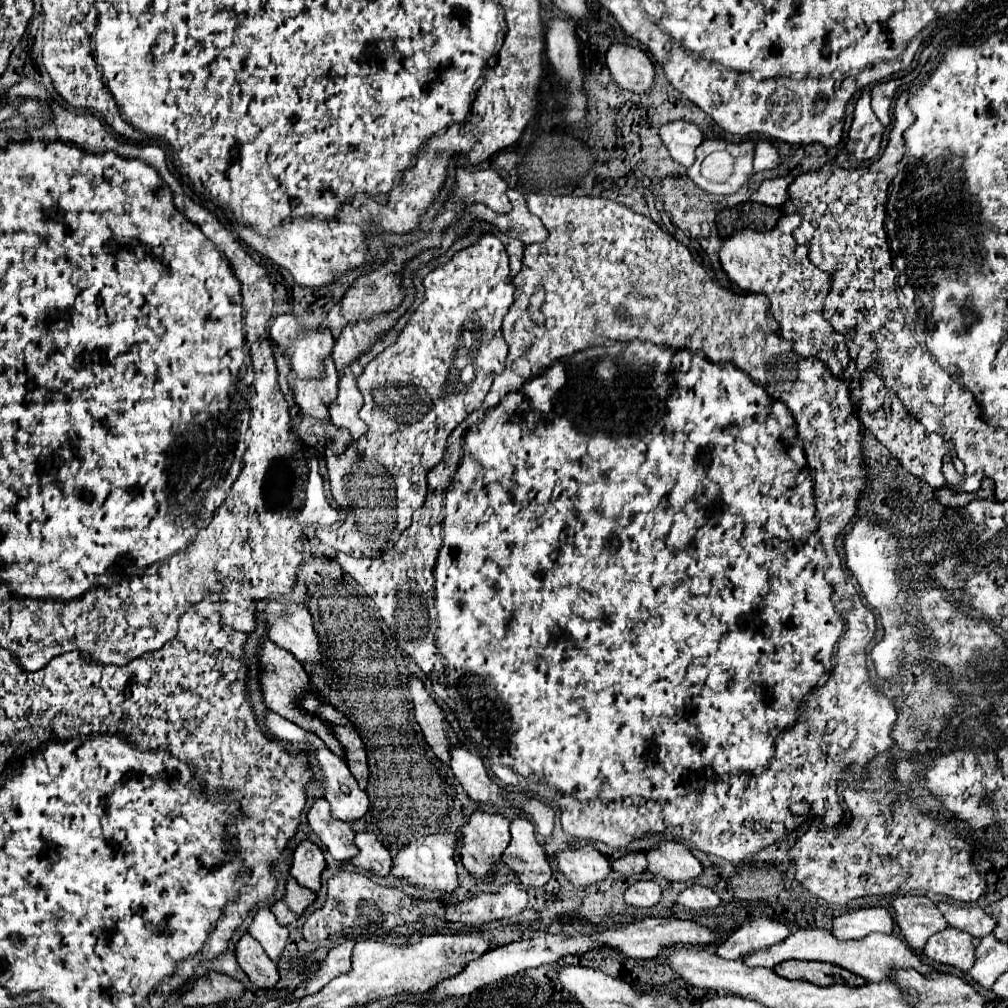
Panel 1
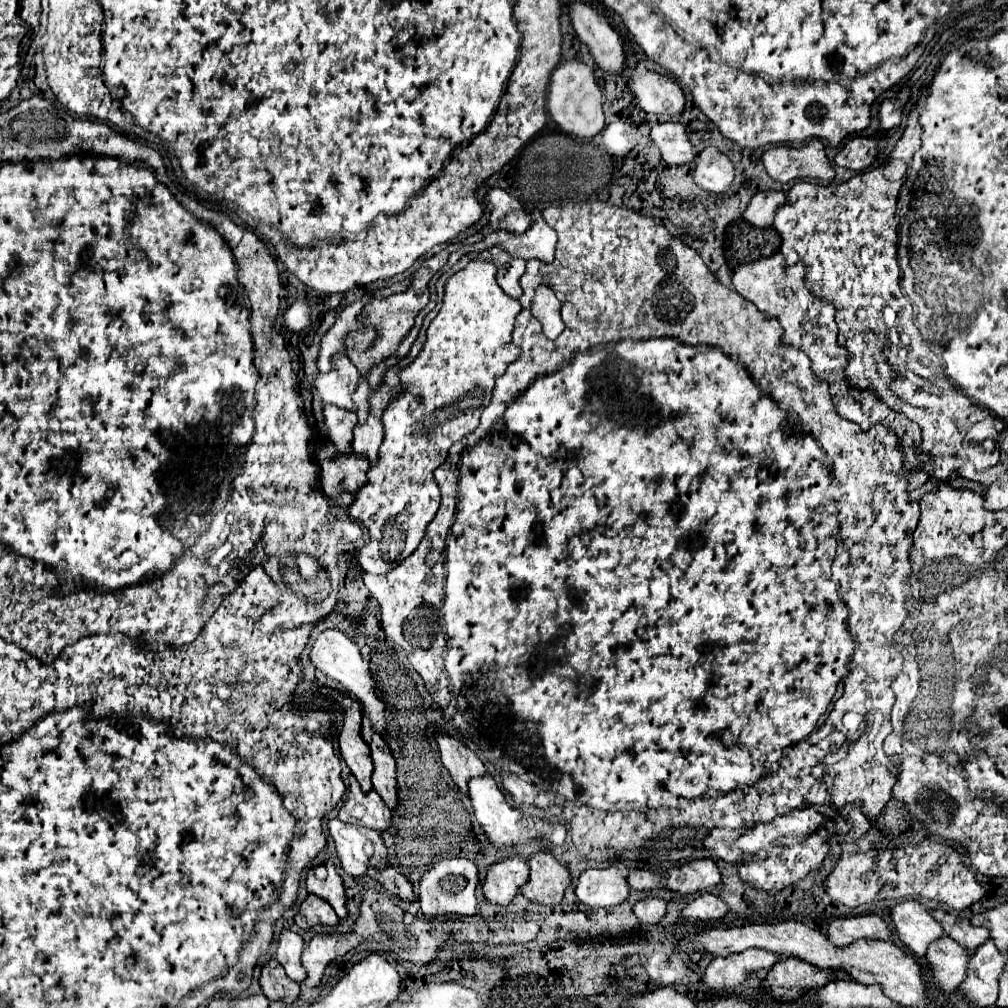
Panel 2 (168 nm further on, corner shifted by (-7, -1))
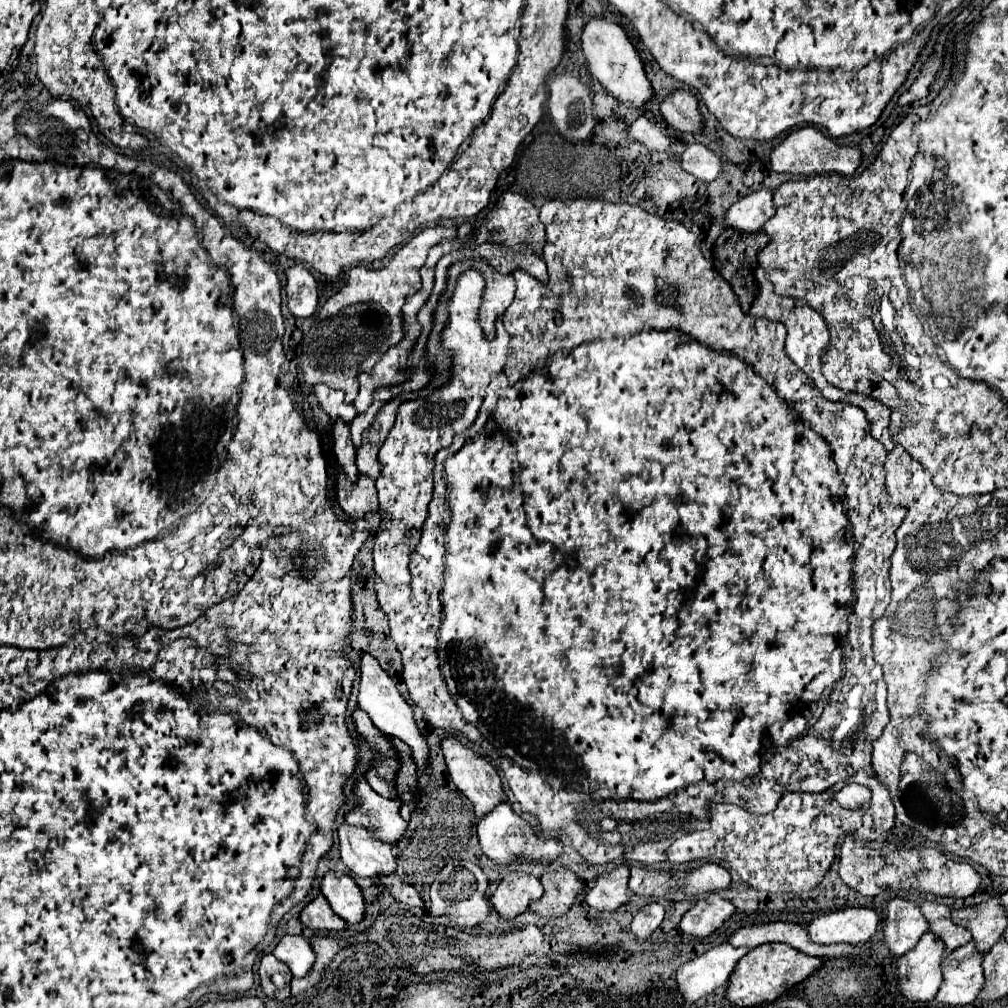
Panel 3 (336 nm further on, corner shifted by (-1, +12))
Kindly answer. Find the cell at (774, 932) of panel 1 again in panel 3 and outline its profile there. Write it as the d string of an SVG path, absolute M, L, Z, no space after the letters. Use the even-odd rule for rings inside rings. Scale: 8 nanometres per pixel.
M726 942L680 966L676 974L676 982L684 1000L696 1002L698 998L708 996L718 986L726 984L738 960L744 954L748 954L748 950L750 948L732 948Z

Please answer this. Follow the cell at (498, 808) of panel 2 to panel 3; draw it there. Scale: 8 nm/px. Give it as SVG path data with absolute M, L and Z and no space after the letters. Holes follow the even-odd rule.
M500 802L490 812L486 812L478 820L476 828L478 828L478 840L482 846L482 852L498 864L508 864L518 858L528 858L528 860L536 860L536 862L540 862L540 860L552 862L556 856L562 854L562 842L558 838L538 834L534 830L534 826L530 826L518 812L514 812L508 802Z

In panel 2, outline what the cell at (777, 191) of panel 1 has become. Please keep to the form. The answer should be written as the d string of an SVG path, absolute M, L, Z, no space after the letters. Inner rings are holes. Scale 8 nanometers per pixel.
M760 191L752 197L748 209L744 211L744 221L754 227L770 227L774 221L774 213L780 205L786 203L786 195L782 191Z

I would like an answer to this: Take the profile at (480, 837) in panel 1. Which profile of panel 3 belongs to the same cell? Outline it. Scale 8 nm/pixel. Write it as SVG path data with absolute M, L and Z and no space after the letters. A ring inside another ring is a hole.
M512 870L498 882L490 902L504 918L512 918L524 912L530 900L538 900L542 892L542 884L536 876Z

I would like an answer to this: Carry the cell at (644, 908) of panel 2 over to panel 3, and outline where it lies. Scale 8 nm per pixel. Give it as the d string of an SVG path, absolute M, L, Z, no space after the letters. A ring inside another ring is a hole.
M660 902L646 904L632 920L632 932L638 940L646 940L662 922L664 918L664 906Z

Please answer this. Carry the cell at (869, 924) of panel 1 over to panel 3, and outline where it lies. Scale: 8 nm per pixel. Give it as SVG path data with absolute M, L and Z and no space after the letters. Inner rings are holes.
M842 908L812 920L808 934L820 944L862 944L878 930L878 914L872 908Z

